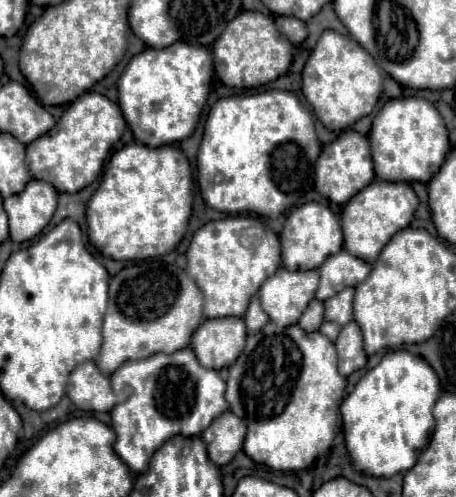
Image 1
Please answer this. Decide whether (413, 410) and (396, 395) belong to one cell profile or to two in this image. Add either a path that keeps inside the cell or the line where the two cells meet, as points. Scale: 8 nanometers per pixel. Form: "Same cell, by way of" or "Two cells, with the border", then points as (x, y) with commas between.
Same cell, by way of (410, 404)

